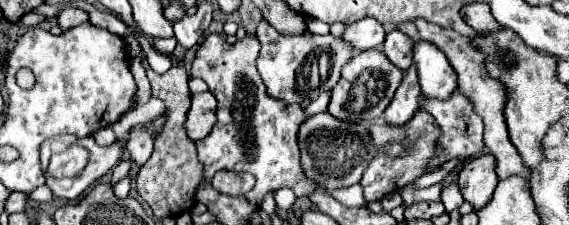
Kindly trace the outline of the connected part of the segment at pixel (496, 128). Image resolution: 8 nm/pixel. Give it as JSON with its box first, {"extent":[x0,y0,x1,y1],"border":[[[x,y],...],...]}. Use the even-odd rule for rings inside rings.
{"extent":[414,19,530,183],"border":[[[416,19],[414,23],[418,27],[418,33],[420,33],[420,39],[422,41],[430,41],[430,43],[434,43],[436,47],[440,47],[444,51],[444,55],[448,57],[450,65],[454,67],[454,71],[458,75],[458,89],[466,97],[472,99],[476,113],[484,119],[484,143],[486,143],[488,151],[496,159],[498,179],[508,179],[512,175],[520,175],[520,177],[524,177],[530,183],[530,169],[524,167],[524,163],[520,161],[520,153],[516,153],[516,147],[512,145],[512,141],[508,137],[508,127],[504,123],[504,105],[506,105],[506,99],[508,99],[506,89],[504,89],[504,85],[500,81],[488,77],[488,71],[484,69],[484,53],[480,53],[470,43],[468,37],[462,37],[462,35],[458,35],[452,29],[446,29],[446,27],[428,23],[424,19]]]}

